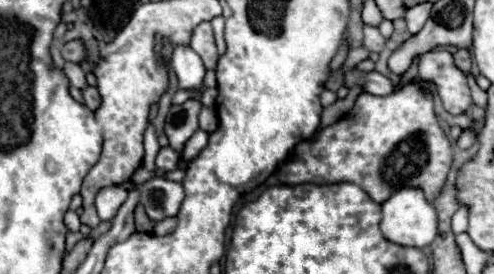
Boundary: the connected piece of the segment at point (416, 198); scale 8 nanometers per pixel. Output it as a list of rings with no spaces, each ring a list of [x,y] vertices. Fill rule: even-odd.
[[[400,188],[386,202],[382,202],[380,230],[390,242],[396,242],[400,246],[426,248],[438,236],[438,212],[426,200],[426,196],[420,188]]]

